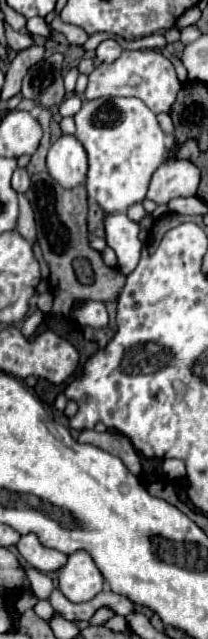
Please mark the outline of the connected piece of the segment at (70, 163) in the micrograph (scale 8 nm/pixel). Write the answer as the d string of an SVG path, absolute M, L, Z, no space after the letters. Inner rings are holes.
M60 136L46 158L48 174L64 188L74 188L84 184L88 172L88 158L84 146L74 136Z

